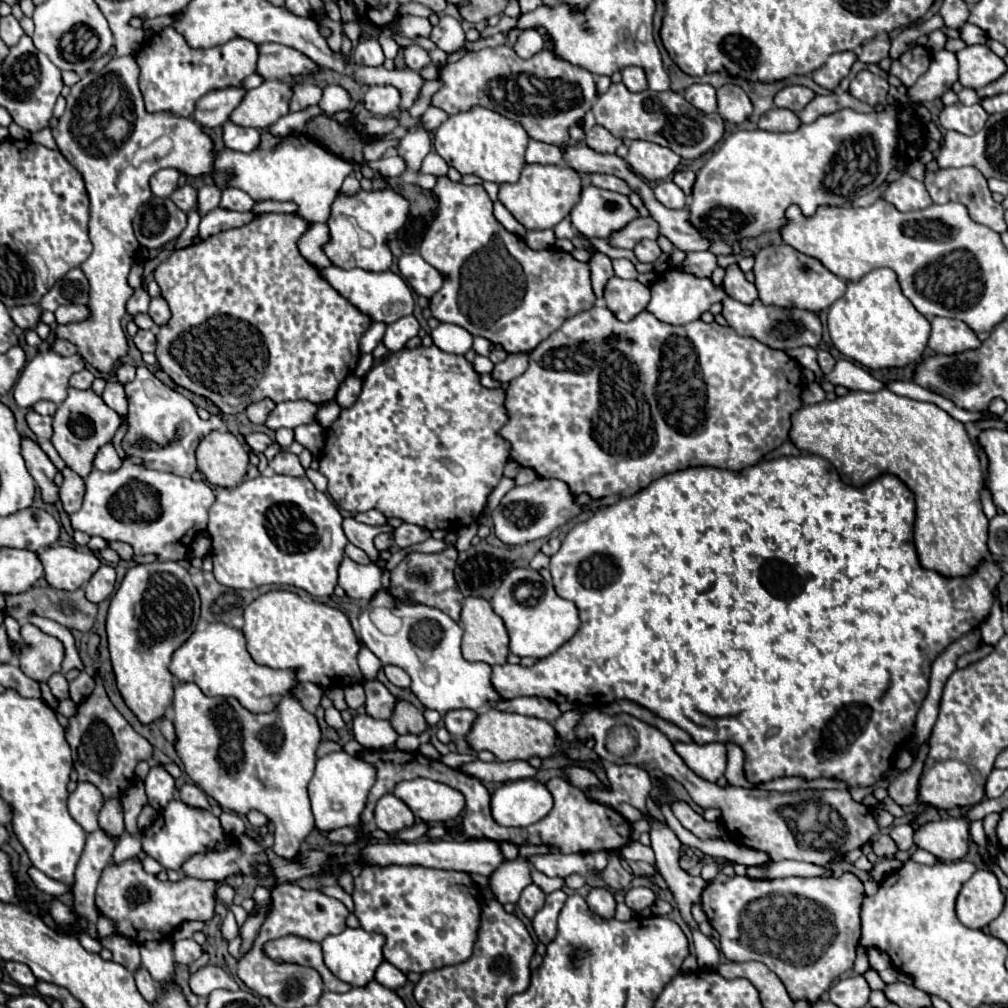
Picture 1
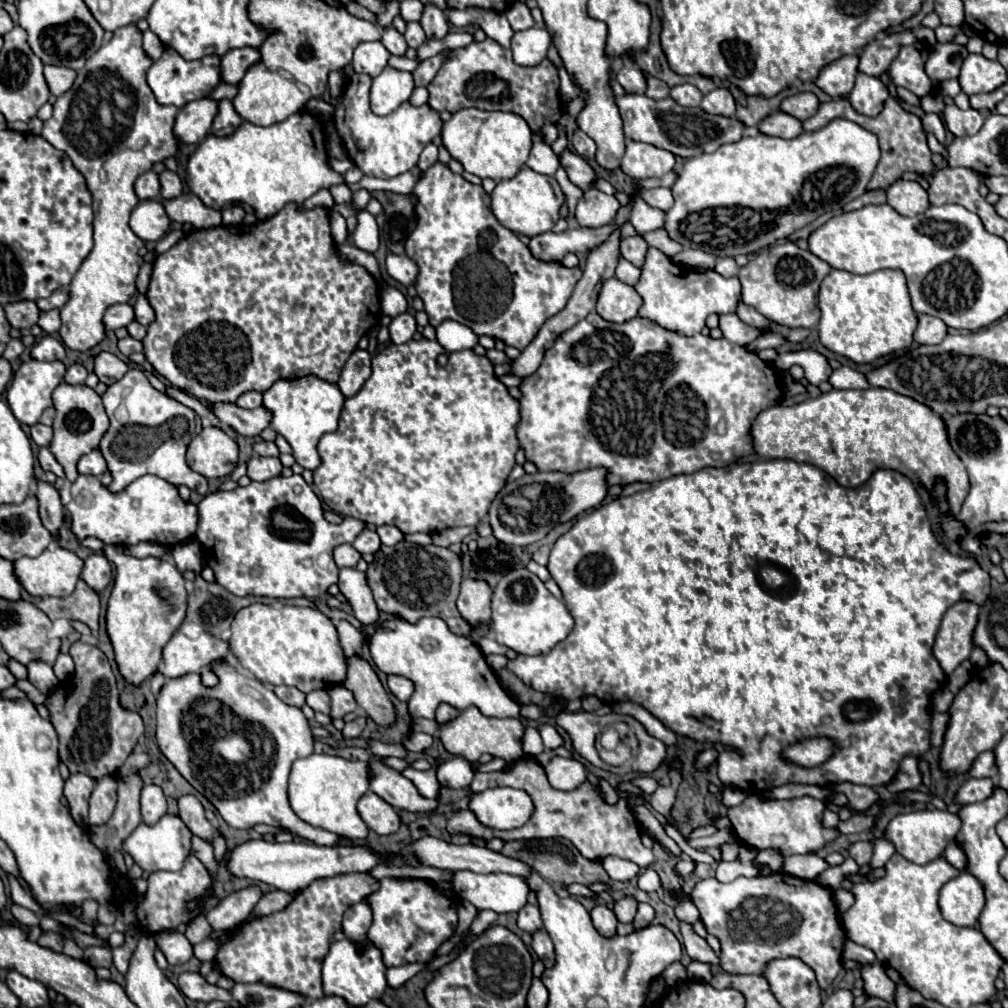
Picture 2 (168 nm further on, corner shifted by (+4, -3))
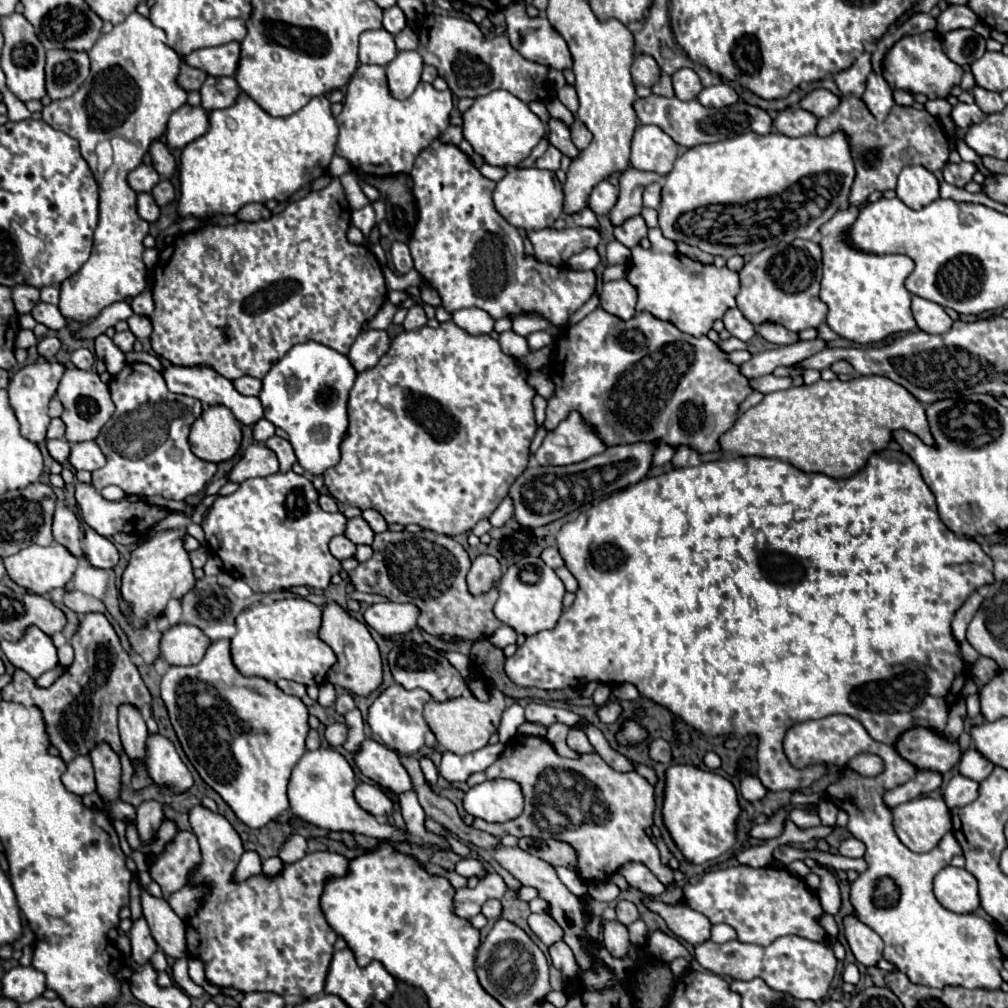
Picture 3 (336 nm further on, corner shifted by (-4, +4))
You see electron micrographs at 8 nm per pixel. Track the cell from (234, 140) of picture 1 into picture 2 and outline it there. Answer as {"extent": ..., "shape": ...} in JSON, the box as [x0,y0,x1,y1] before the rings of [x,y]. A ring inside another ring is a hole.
{"extent":[212,100,242,136],"shape":[[[218,100],[218,114],[214,116],[214,122],[212,122],[212,132],[218,134],[218,136],[226,136],[226,134],[232,134],[238,124],[242,122],[242,118],[238,116],[238,112],[234,110],[232,106],[232,100]]]}

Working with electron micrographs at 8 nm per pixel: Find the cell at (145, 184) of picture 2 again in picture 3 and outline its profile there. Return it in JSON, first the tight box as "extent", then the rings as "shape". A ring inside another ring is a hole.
{"extent":[128,165,160,193],"shape":[[[140,165],[128,175],[128,183],[136,193],[150,193],[160,181],[160,175],[152,165]]]}

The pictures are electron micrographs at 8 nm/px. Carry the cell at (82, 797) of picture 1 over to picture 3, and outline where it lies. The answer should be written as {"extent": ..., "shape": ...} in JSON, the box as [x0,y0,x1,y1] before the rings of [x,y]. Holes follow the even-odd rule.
{"extent":[62,757,96,795],"shape":[[[76,757],[76,761],[70,761],[62,777],[62,783],[74,795],[92,793],[96,789],[96,781],[94,781],[94,769],[90,757]]]}

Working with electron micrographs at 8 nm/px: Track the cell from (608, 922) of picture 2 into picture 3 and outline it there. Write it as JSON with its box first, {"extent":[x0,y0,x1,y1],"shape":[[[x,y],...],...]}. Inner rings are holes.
{"extent":[602,919,630,957],"shape":[[[612,919],[612,921],[606,921],[602,925],[602,939],[604,939],[604,945],[606,949],[614,955],[614,957],[624,957],[630,949],[630,939],[628,939],[628,929],[618,921],[618,919]]]}

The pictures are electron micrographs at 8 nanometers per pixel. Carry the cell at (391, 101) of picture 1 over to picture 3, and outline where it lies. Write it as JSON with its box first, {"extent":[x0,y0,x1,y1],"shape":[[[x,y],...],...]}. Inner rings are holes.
{"extent":[386,51,422,99],"shape":[[[402,51],[396,55],[394,61],[386,65],[386,77],[388,77],[388,89],[394,99],[408,99],[416,85],[420,83],[422,75],[422,57],[418,51]]]}

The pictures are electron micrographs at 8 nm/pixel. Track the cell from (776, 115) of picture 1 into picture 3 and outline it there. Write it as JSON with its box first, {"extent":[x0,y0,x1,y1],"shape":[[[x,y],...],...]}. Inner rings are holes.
{"extent":[774,109,816,137],"shape":[[[784,109],[774,117],[774,129],[788,137],[802,137],[816,131],[816,117],[804,109]]]}

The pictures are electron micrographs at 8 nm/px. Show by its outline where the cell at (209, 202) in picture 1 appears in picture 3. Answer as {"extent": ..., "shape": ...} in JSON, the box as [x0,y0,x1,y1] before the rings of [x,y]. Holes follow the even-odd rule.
{"extent":[152,179,176,207],"shape":[[[162,179],[162,181],[156,185],[156,189],[152,189],[152,197],[156,199],[156,203],[158,203],[160,207],[164,207],[164,205],[168,205],[168,203],[172,203],[172,201],[176,199],[176,189],[172,187],[170,181]]]}

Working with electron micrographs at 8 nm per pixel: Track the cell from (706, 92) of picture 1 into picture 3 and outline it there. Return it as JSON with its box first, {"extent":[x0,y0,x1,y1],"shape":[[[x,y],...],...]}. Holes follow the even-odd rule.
{"extent":[672,69,704,101],"shape":[[[680,69],[672,75],[672,83],[674,83],[674,91],[676,97],[682,101],[690,101],[696,99],[698,93],[704,89],[700,83],[700,77],[692,71],[692,69]]]}

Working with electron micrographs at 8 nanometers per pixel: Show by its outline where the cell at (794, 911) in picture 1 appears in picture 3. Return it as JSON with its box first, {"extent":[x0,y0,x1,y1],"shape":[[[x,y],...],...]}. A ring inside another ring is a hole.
{"extent":[684,865,828,945],"shape":[[[736,865],[710,871],[698,883],[684,885],[684,901],[688,907],[706,915],[710,923],[726,923],[734,927],[738,941],[742,943],[770,945],[776,937],[790,933],[824,945],[828,943],[828,933],[818,923],[824,913],[818,895],[810,891],[802,877],[792,875],[788,869],[752,869],[746,865]]]}

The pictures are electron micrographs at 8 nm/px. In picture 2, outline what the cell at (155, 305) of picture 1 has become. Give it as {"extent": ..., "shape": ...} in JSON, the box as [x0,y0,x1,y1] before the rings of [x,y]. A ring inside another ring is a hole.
{"extent":[134,294,156,326],"shape":[[[138,294],[138,296],[136,296],[136,302],[134,302],[134,318],[136,318],[136,322],[140,322],[142,326],[148,326],[148,324],[156,318],[156,314],[154,314],[154,310],[152,310],[152,306],[148,304],[148,300],[146,300],[144,294]]]}

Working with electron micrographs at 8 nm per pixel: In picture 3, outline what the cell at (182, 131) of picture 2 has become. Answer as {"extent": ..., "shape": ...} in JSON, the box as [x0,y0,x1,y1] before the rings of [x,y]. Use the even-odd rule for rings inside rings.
{"extent":[166,103,210,149],"shape":[[[186,103],[176,113],[172,113],[168,121],[168,131],[166,131],[168,147],[182,149],[188,143],[200,139],[208,129],[210,129],[208,111],[204,107],[192,107]]]}

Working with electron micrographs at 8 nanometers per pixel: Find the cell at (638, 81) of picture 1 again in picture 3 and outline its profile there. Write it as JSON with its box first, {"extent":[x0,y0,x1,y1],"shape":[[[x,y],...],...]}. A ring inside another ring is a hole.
{"extent":[632,55,660,87],"shape":[[[638,55],[632,63],[632,81],[636,85],[652,87],[660,79],[660,67],[650,55]]]}

